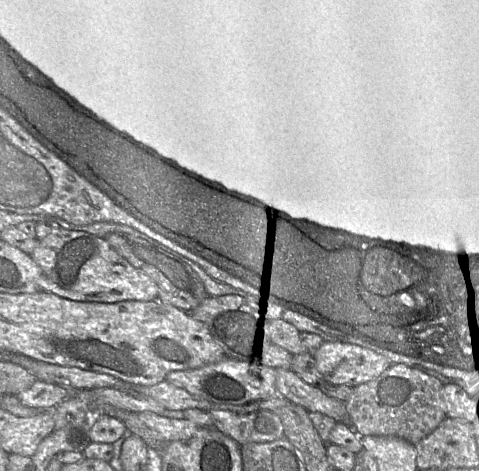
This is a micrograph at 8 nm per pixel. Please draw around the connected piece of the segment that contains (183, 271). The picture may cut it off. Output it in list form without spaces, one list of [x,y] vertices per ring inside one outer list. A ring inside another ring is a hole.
[[[113,233],[105,240],[134,268],[144,272],[153,281],[157,288],[156,300],[159,302],[189,312],[209,297],[196,272],[183,258],[162,248],[143,234]]]

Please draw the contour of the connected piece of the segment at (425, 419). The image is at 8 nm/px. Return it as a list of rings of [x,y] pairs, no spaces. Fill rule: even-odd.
[[[393,364],[376,379],[354,387],[345,402],[349,421],[359,437],[398,437],[415,445],[447,418],[441,409],[441,386],[434,376]]]

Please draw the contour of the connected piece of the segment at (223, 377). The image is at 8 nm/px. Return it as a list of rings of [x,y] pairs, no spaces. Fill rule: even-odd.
[[[223,357],[221,360],[199,368],[172,371],[165,381],[186,390],[197,399],[213,404],[244,405],[277,395],[277,369],[255,359],[233,359]]]

